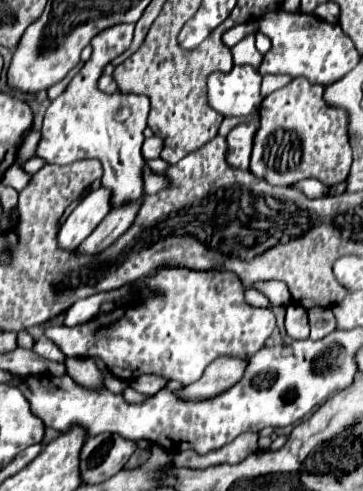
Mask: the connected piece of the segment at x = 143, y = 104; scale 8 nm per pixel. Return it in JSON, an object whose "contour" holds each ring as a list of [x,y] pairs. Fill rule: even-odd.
{"contour":[[[118,24],[100,32],[92,40],[92,56],[80,68],[80,72],[70,80],[66,90],[48,106],[44,124],[42,124],[42,140],[38,144],[38,156],[48,164],[72,164],[84,158],[96,158],[104,166],[104,186],[112,190],[112,206],[120,206],[126,200],[134,200],[142,196],[142,142],[144,128],[150,110],[150,100],[142,94],[104,94],[98,90],[98,78],[106,64],[110,64],[116,56],[120,56],[132,42],[134,24]],[[120,106],[130,108],[130,118],[124,122],[114,120],[114,112]]]}

